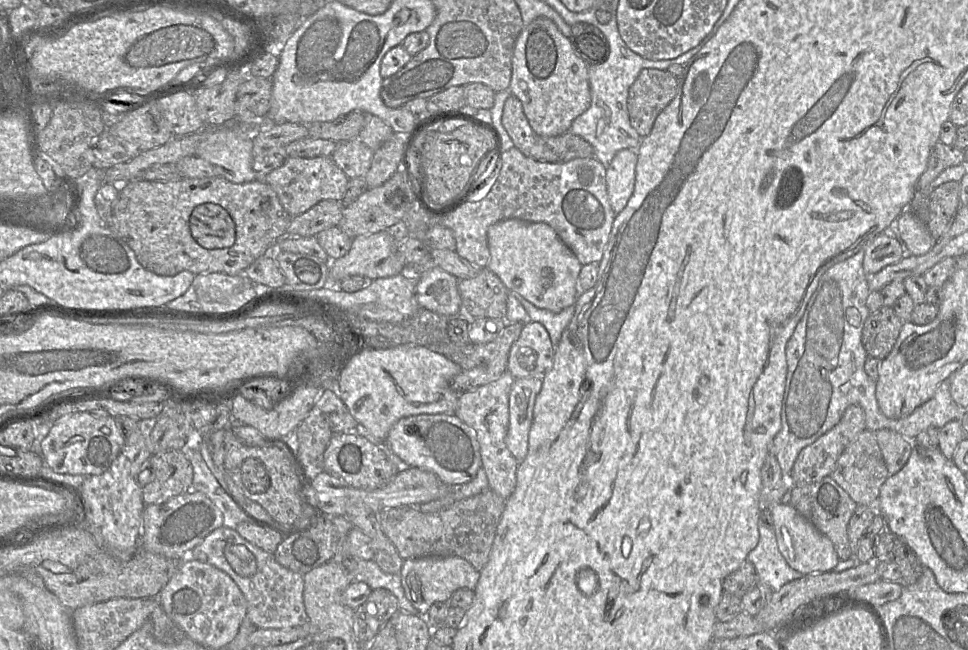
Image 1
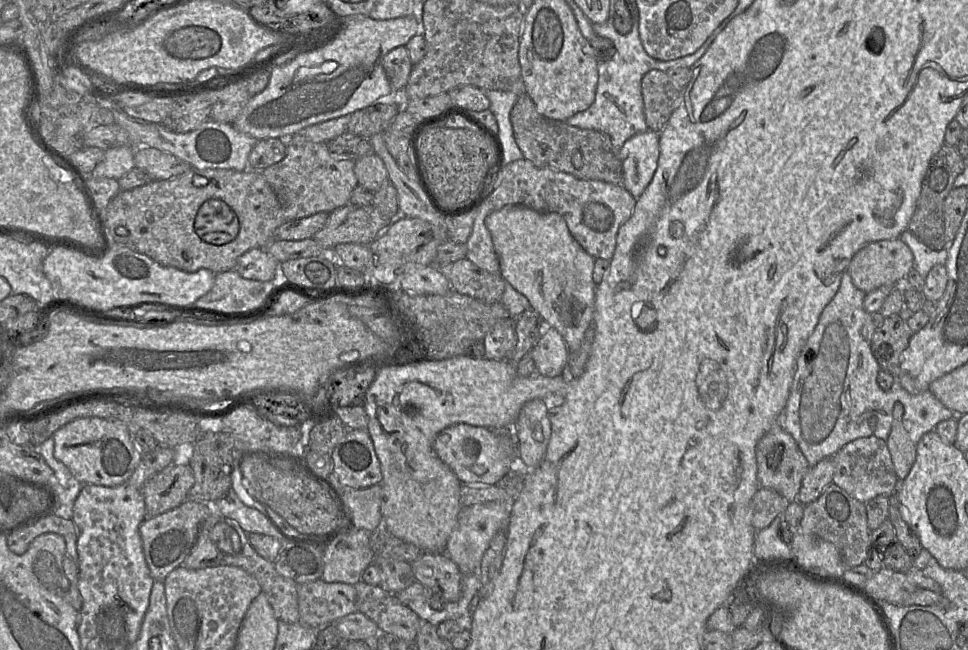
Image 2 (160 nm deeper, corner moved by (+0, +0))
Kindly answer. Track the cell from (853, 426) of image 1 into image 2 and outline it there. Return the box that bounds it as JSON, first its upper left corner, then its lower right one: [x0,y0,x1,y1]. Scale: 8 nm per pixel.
[797,458,834,505]

